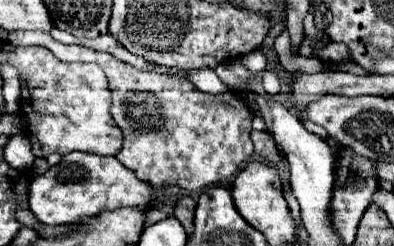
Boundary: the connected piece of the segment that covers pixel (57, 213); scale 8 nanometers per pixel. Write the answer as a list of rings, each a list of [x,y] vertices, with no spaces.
[[[71,153],[47,173],[39,175],[33,171],[29,183],[29,209],[35,219],[45,225],[69,225],[83,217],[95,217],[103,211],[113,211],[119,207],[149,209],[153,199],[155,189],[147,187],[147,183],[139,183],[135,173],[127,171],[115,157]]]

